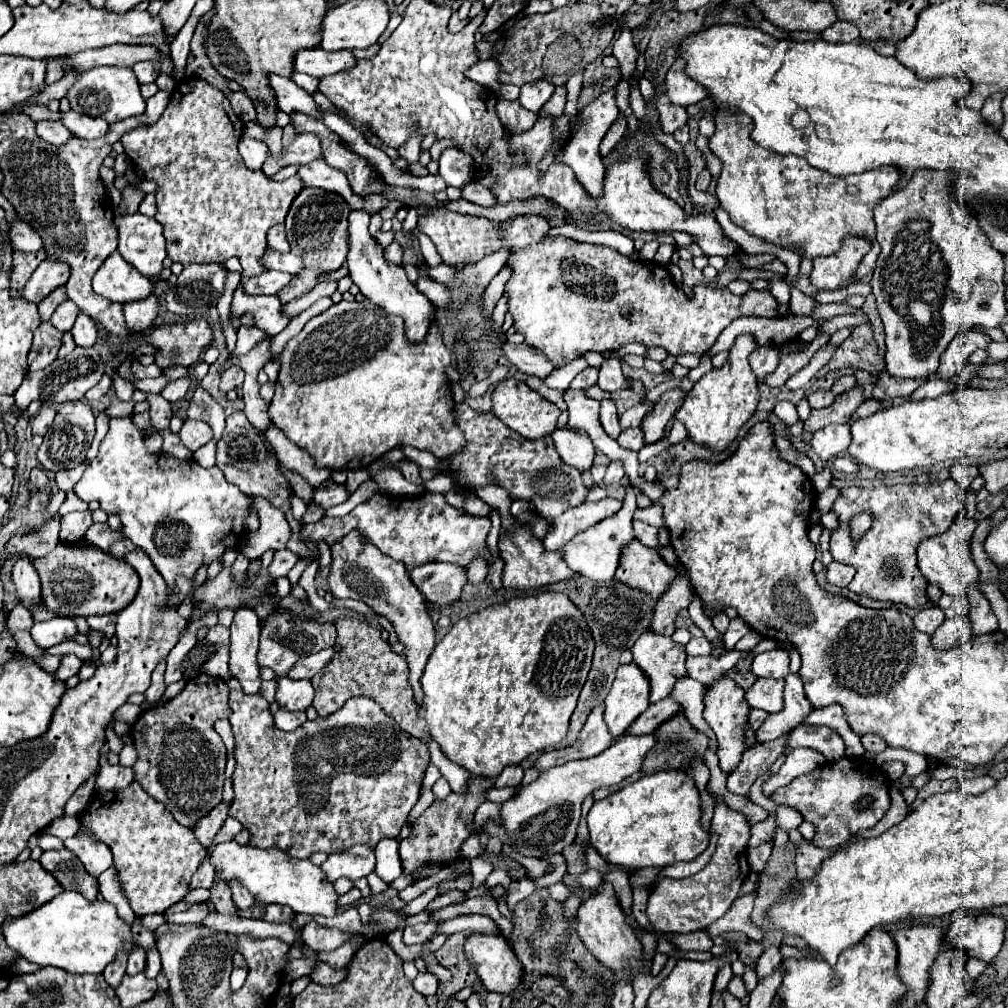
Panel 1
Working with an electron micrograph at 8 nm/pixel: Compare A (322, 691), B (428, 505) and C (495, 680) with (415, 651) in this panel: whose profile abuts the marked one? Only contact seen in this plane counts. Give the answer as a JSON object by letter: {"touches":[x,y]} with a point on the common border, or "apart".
{"A":{"touches":[408,677]},"B":{"touches":[373,545]},"C":{"touches":[422,674]}}

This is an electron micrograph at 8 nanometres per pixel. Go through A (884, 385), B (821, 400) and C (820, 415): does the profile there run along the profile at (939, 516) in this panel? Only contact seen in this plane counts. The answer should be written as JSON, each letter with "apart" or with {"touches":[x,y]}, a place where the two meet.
{"A":"apart","B":"apart","C":"apart"}

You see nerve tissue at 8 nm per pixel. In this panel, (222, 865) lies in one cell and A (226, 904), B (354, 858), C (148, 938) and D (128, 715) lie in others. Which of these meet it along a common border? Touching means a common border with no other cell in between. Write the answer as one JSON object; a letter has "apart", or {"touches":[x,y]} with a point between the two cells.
{"A":{"touches":[222,882]},"B":{"touches":[323,876]},"C":"apart","D":"apart"}

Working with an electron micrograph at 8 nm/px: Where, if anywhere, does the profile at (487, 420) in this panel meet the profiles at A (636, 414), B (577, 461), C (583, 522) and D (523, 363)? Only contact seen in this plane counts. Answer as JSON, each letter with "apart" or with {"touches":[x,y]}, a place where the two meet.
{"A":"apart","B":{"touches":[560,457]},"C":{"touches":[567,510]},"D":"apart"}

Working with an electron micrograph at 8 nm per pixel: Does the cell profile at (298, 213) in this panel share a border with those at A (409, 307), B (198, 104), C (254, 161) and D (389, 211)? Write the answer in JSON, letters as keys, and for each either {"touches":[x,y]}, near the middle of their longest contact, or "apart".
{"A":{"touches":[348,237]},"B":{"touches":[290,204]},"C":"apart","D":"apart"}

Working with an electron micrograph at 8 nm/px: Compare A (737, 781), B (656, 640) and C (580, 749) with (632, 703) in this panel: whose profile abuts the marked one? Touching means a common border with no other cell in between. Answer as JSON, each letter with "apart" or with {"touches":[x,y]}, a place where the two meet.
{"A":"apart","B":{"touches":[646,676]},"C":{"touches":[605,723]}}

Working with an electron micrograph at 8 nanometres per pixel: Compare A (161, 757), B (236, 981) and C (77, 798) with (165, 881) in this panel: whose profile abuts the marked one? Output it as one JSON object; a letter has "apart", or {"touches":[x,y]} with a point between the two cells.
{"A":{"touches":[162,805]},"B":"apart","C":{"touches":[88,805]}}

